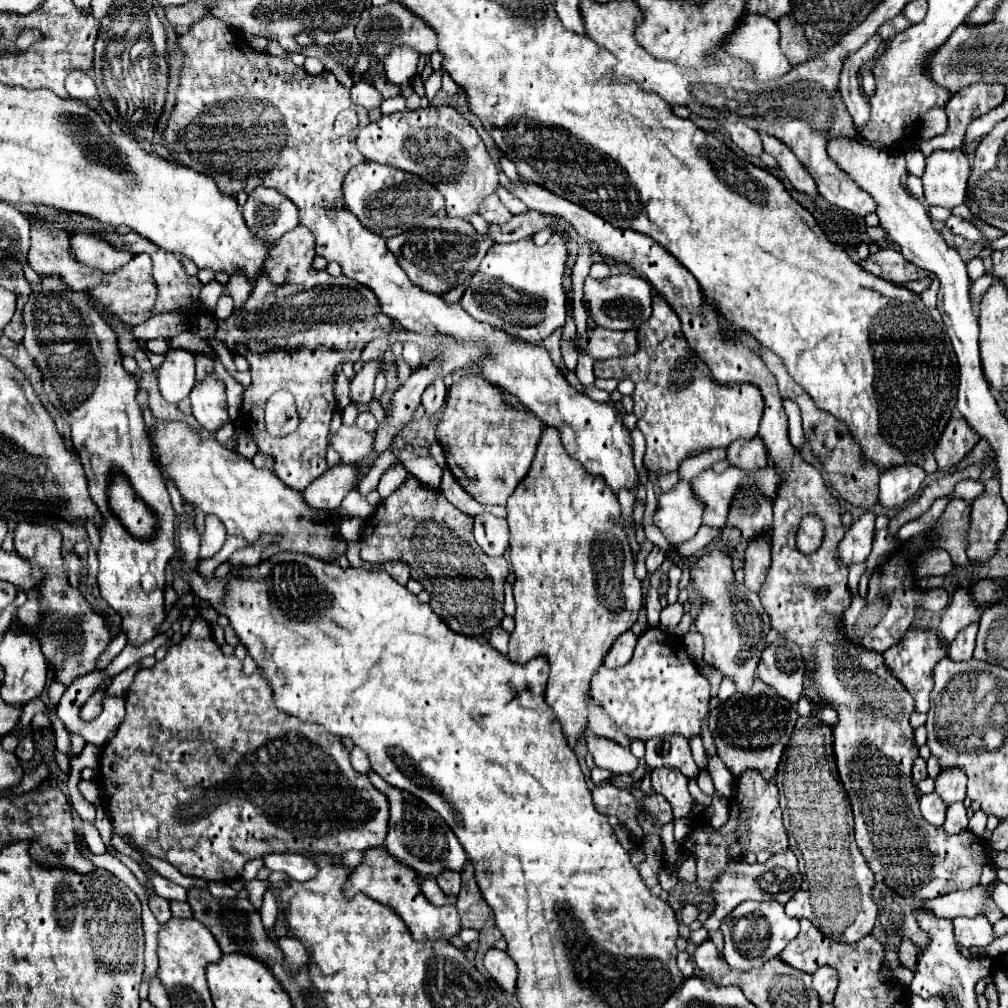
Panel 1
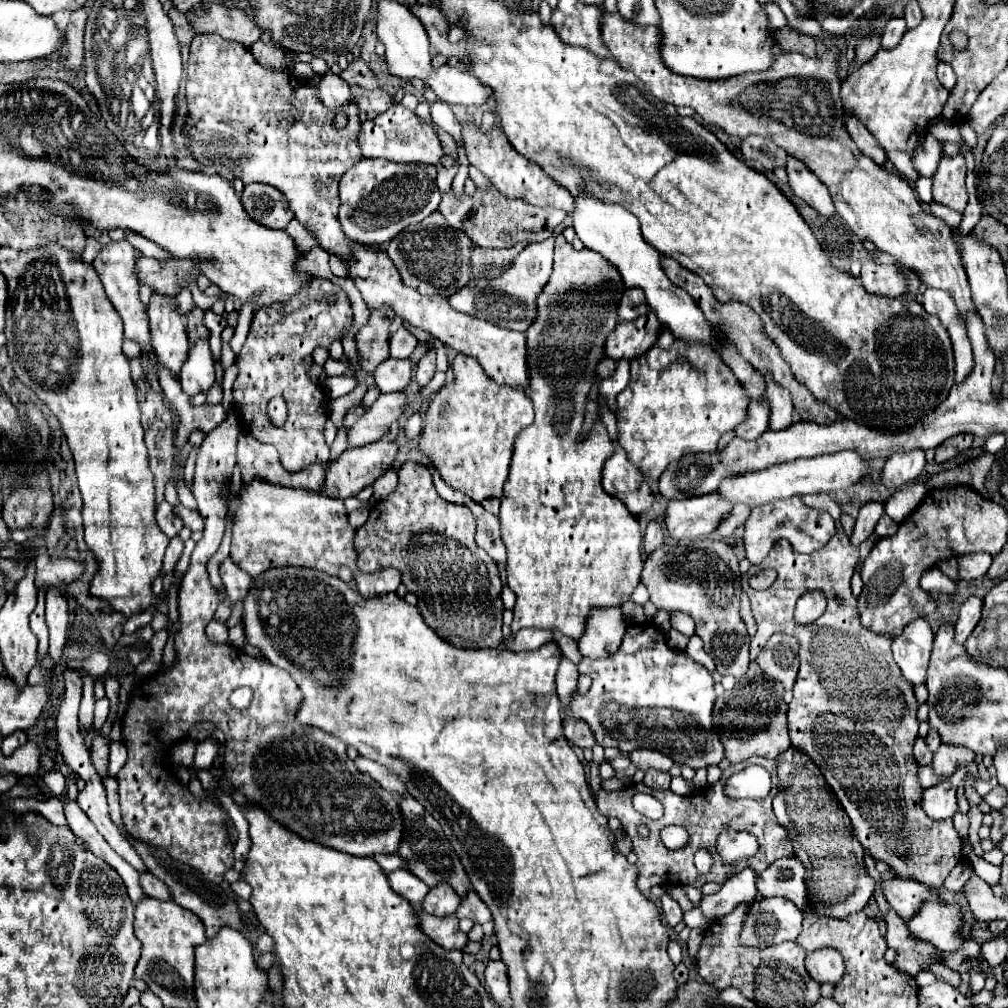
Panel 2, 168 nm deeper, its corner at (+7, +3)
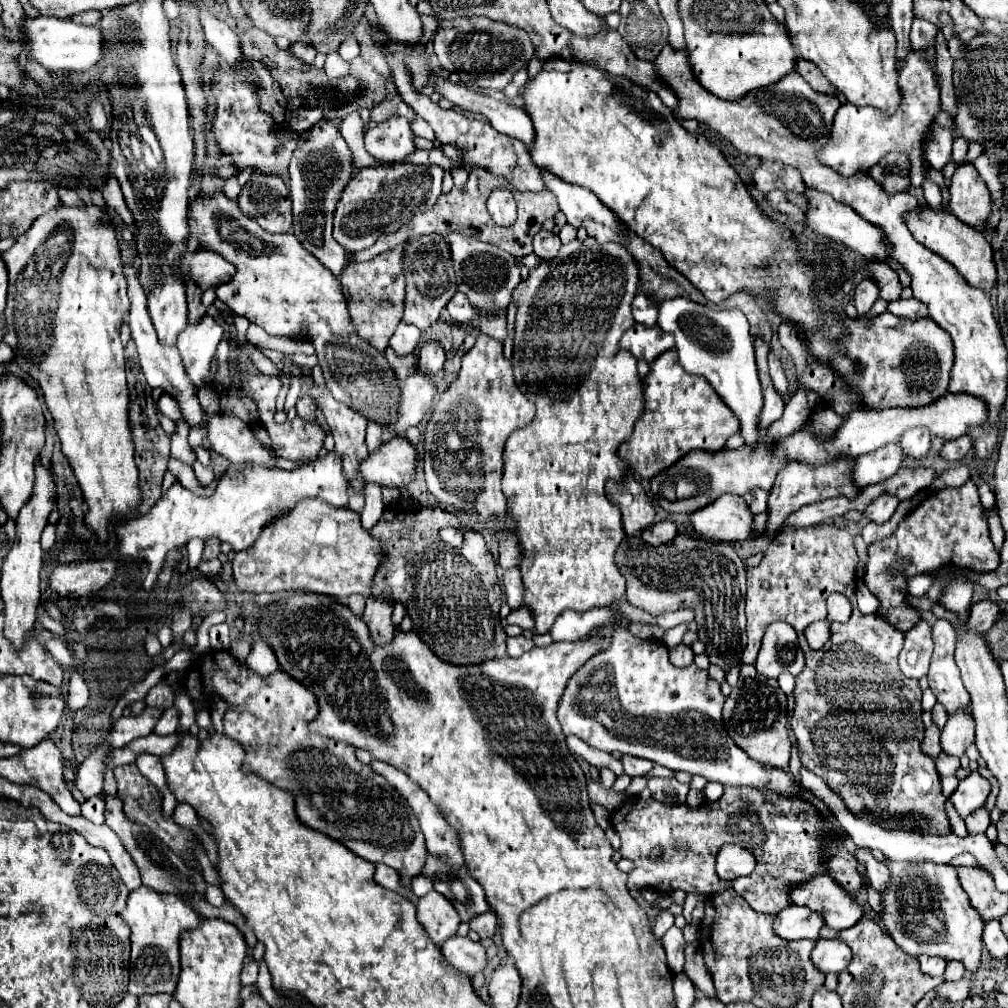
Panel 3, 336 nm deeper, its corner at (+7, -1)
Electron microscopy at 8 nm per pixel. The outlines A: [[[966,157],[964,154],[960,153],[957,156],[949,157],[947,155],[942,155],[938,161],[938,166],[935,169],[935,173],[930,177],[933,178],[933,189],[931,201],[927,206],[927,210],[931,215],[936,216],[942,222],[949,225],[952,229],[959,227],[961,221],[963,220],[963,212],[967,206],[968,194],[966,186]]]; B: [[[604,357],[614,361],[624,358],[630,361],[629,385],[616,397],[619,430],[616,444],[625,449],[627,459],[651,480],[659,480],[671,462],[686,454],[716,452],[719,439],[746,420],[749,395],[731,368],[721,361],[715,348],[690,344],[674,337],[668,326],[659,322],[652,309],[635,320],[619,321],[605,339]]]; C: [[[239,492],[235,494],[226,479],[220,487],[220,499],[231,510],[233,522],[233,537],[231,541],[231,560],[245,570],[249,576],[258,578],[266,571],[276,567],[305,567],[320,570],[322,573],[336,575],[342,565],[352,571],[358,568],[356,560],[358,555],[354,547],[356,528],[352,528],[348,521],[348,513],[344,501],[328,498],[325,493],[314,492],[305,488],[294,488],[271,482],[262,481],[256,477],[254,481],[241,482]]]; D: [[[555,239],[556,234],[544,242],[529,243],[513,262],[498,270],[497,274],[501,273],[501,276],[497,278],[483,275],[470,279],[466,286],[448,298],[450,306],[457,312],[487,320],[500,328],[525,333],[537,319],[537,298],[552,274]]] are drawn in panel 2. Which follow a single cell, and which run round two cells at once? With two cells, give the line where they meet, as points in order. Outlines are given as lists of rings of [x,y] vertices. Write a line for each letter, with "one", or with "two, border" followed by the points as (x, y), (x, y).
A: two, border (933, 201), (947, 206), (961, 213)
B: two, border (662, 325), (649, 349), (630, 361)
C: one
D: one

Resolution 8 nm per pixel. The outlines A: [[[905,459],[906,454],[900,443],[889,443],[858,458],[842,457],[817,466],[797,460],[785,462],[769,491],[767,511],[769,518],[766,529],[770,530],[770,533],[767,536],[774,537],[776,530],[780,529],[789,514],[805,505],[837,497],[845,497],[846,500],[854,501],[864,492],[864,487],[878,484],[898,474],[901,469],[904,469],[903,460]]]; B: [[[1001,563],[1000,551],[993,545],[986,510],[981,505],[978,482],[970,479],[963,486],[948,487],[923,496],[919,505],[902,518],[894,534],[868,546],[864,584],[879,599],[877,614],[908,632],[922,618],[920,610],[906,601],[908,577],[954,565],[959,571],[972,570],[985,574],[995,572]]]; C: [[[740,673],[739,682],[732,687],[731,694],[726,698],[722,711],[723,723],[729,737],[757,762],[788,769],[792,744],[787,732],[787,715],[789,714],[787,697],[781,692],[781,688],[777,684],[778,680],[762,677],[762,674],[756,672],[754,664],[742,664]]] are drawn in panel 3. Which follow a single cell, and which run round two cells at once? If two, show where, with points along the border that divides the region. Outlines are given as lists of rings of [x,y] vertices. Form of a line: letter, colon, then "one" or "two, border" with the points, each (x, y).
A: two, border (856, 458), (853, 463), (852, 479), (855, 484), (863, 487)
B: one
C: one

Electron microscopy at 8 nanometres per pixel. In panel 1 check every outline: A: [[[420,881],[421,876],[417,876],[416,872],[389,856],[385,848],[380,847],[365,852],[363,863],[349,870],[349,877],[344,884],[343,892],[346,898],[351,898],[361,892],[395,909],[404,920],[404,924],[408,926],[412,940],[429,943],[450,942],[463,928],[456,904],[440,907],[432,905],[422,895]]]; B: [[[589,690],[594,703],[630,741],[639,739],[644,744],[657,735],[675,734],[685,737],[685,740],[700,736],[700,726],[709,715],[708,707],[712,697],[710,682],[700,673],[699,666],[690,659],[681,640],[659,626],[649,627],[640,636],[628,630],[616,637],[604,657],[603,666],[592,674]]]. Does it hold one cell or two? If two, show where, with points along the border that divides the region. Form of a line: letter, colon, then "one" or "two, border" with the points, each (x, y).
A: one
B: two, border (637, 636), (635, 646), (632, 649), (632, 656), (628, 662), (614, 668), (603, 666)

